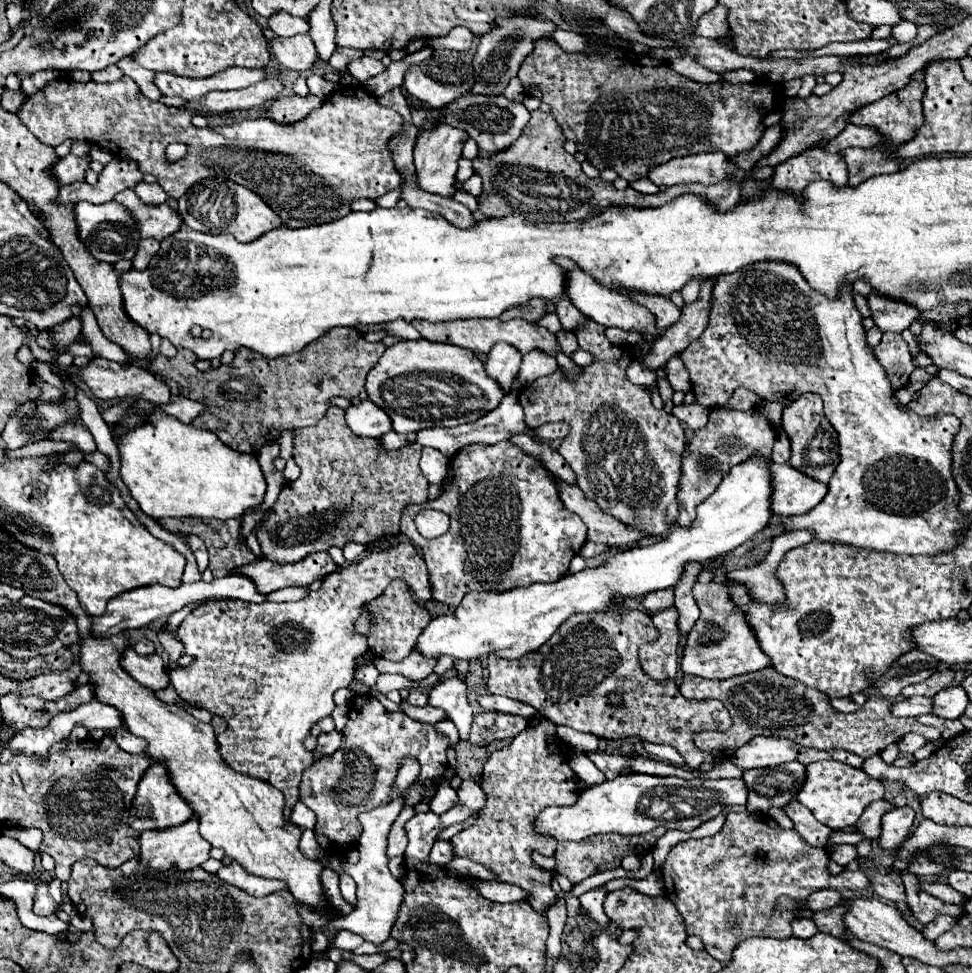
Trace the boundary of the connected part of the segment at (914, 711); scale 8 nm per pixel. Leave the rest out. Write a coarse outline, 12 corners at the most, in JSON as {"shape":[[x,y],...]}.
{"shape":[[908,698],[892,706],[896,717],[932,712],[932,698]]}

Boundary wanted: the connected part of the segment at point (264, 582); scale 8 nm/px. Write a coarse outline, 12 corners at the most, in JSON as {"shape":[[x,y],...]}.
{"shape":[[316,552],[294,564],[258,558],[240,566],[260,594],[308,586],[334,570],[330,554]]}

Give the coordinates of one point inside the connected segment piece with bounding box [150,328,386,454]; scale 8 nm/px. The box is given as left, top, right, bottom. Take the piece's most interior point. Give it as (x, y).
(250, 403)

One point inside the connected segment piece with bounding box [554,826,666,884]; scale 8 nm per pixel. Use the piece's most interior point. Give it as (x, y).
(576, 860)

